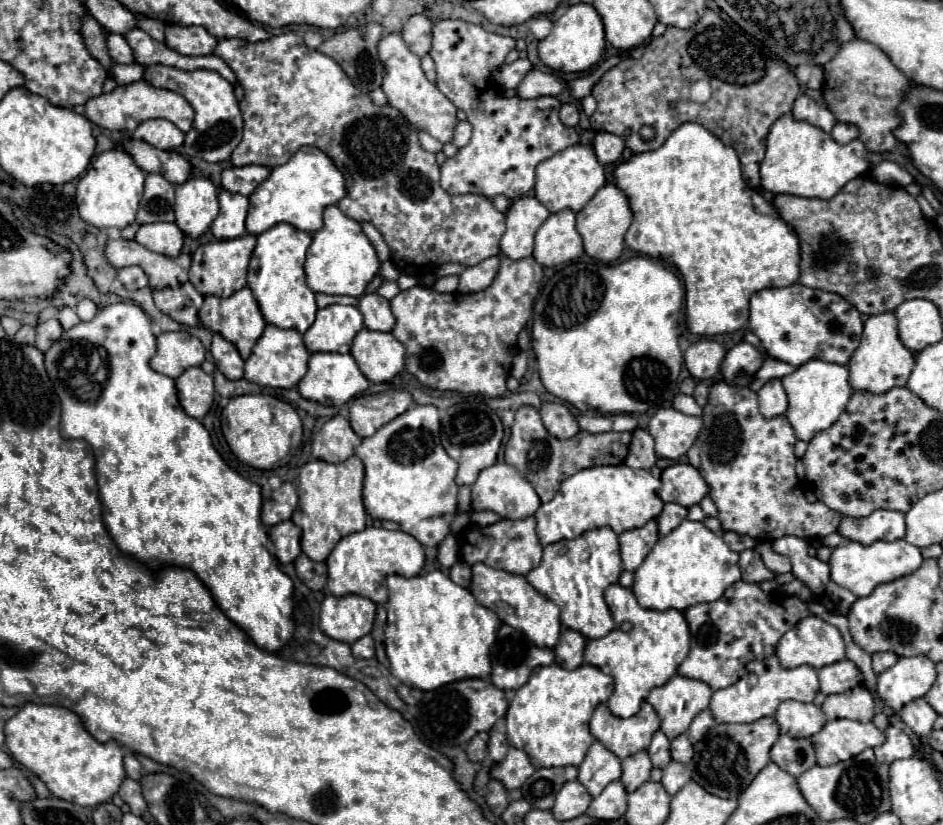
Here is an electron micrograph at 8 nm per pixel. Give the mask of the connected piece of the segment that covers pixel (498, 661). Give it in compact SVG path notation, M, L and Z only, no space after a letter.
M501 625L497 641L491 647L491 681L499 689L519 689L535 667L551 665L553 661L553 649L535 647L519 631Z

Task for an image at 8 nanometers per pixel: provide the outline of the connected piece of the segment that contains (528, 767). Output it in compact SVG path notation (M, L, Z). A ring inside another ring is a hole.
M509 747L507 757L499 763L493 763L489 775L491 779L499 779L499 783L503 783L507 791L511 791L511 789L519 789L525 783L525 779L531 777L533 773L535 773L535 767L527 759L527 753L515 747Z

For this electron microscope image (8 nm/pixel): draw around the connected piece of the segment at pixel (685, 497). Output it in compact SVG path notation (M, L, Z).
M687 463L669 465L661 473L659 497L665 503L679 503L683 507L691 507L699 503L701 497L707 495L707 491L709 487L701 473Z

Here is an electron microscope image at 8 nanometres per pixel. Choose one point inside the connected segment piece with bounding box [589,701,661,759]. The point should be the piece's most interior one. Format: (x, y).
(624, 737)

